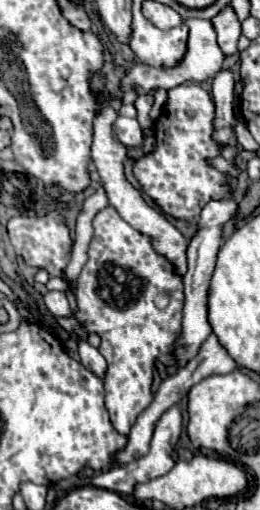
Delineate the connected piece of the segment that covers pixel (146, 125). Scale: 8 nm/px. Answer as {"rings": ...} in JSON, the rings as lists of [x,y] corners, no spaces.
{"rings":[[[139,94],[133,104],[137,108],[137,120],[139,120],[139,124],[143,126],[143,130],[147,134],[151,134],[151,124],[153,122],[149,120],[149,110],[151,110],[151,104],[153,104],[153,96],[151,94]]]}

